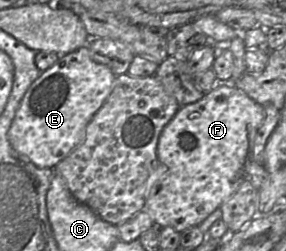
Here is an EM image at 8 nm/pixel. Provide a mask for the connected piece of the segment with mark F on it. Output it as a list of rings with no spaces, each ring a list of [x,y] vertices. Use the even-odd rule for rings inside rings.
[[[219,82],[199,101],[181,106],[160,134],[158,164],[148,182],[145,209],[154,222],[161,227],[171,226],[182,232],[200,225],[219,208],[247,178],[256,135],[264,119],[265,110],[262,105],[233,82]]]

